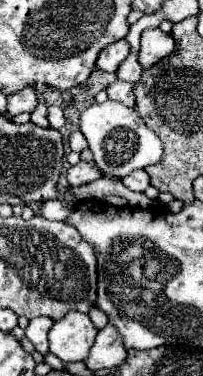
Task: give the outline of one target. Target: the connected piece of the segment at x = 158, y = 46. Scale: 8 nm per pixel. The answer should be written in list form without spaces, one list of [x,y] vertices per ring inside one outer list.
[[[159,28],[145,30],[141,34],[141,50],[139,50],[139,62],[143,68],[155,66],[159,60],[169,56],[175,50],[175,42],[171,34],[165,34]]]

